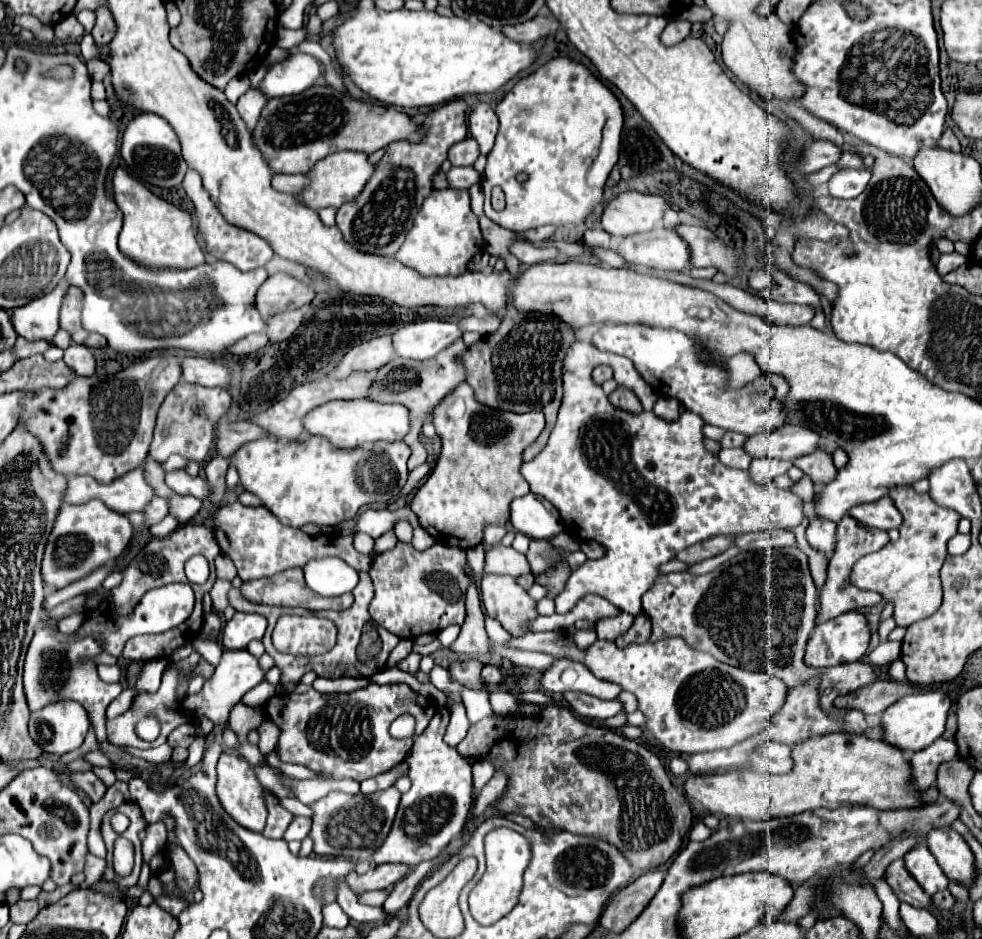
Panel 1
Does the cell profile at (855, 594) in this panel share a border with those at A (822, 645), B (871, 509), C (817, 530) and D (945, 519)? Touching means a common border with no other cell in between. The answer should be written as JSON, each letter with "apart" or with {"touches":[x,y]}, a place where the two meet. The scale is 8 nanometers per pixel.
{"A":{"touches":[837,615]},"B":{"touches":[865,525]},"C":{"touches":[835,540]},"D":{"touches":[859,587]}}

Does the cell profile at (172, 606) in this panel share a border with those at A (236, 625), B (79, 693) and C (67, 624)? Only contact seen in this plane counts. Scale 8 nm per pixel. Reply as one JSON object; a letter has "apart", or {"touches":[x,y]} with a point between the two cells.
{"A":"apart","B":{"touches":[88,636]},"C":{"touches":[78,626]}}

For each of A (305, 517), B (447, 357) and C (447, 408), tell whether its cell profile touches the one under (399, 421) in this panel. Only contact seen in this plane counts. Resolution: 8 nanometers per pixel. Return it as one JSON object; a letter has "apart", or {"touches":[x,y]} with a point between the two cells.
{"A":{"touches":[351,447]},"B":{"touches":[395,403]},"C":"apart"}

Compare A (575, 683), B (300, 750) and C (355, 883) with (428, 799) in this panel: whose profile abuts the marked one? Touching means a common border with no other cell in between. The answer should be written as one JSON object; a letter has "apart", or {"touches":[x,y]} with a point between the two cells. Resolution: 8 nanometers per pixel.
{"A":"apart","B":{"touches":[429,723]},"C":{"touches":[395,862]}}

